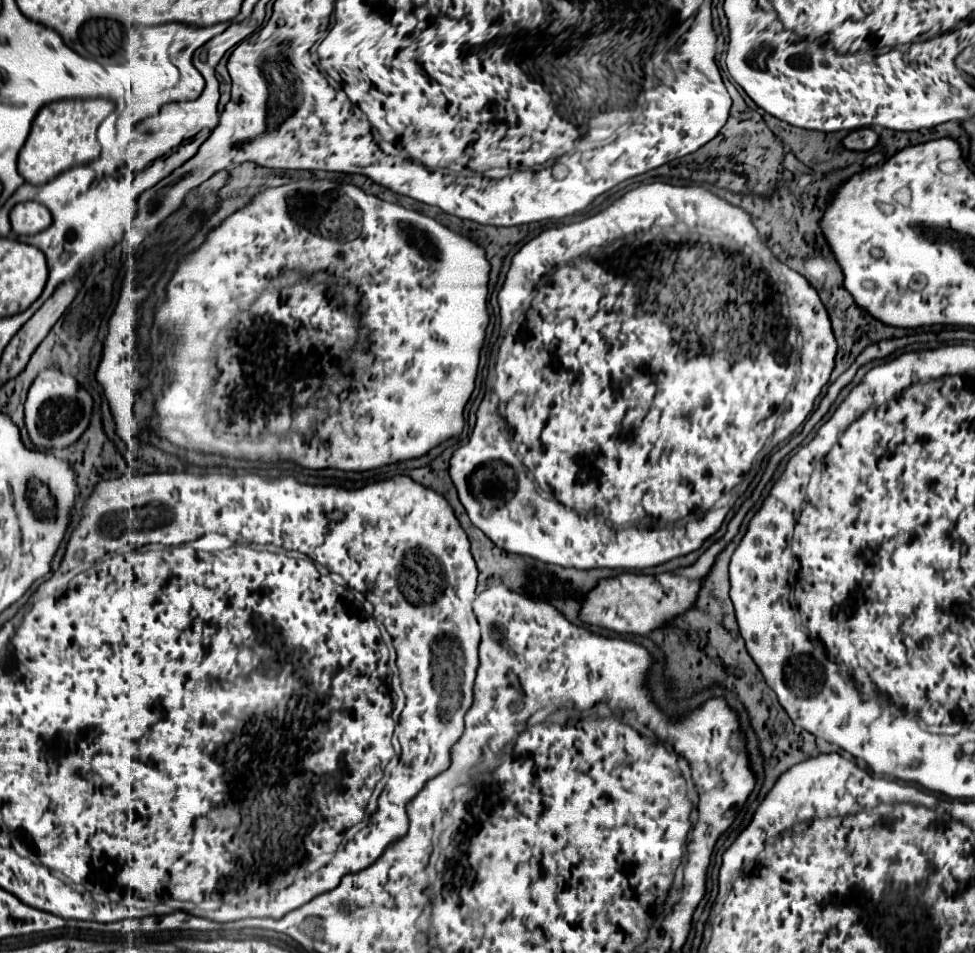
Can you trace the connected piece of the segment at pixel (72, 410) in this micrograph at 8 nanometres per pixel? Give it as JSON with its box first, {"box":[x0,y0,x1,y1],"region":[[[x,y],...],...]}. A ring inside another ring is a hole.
{"box":[24,369,92,449],"region":[[[58,369],[42,371],[26,397],[24,403],[24,425],[30,441],[40,449],[64,449],[78,441],[84,429],[90,423],[92,415],[92,397],[86,389],[80,389],[76,379]]]}

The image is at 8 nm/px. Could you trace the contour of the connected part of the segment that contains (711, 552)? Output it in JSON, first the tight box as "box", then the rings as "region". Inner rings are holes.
{"box":[580,337,908,635],"region":[[[900,337],[900,339],[882,339],[882,341],[876,343],[874,349],[872,349],[872,345],[868,345],[868,347],[856,357],[856,361],[852,363],[852,367],[850,367],[846,373],[842,373],[842,375],[828,387],[826,395],[820,399],[818,409],[810,415],[810,419],[806,420],[802,431],[798,434],[794,434],[796,437],[793,437],[786,446],[771,455],[760,482],[752,491],[750,498],[743,503],[734,517],[730,519],[726,533],[724,533],[716,543],[712,543],[712,545],[696,559],[694,565],[690,565],[690,567],[680,567],[680,569],[676,569],[676,571],[660,573],[660,575],[620,573],[620,575],[616,575],[616,577],[604,579],[602,583],[598,583],[598,587],[594,587],[594,591],[588,593],[586,599],[582,601],[580,621],[582,621],[584,625],[596,625],[596,627],[602,627],[602,629],[620,633],[620,635],[646,635],[646,633],[650,633],[652,629],[656,629],[656,627],[660,627],[662,623],[666,623],[668,619],[672,619],[672,617],[676,617],[678,613],[684,613],[688,607],[692,607],[692,605],[694,605],[694,599],[696,599],[696,595],[698,595],[698,589],[700,589],[700,581],[702,581],[702,579],[708,575],[708,571],[712,569],[716,555],[718,555],[718,553],[732,541],[732,537],[738,533],[740,523],[742,523],[746,513],[758,502],[762,491],[768,481],[773,478],[782,459],[796,448],[800,441],[803,441],[810,434],[817,422],[823,418],[824,413],[830,409],[832,401],[834,401],[836,395],[840,393],[840,389],[852,381],[852,377],[854,377],[854,373],[858,371],[858,367],[862,367],[864,363],[868,363],[868,361],[872,361],[872,359],[882,359],[882,357],[886,357],[886,355],[894,353],[896,349],[904,347],[906,343],[908,343],[906,337]]]}

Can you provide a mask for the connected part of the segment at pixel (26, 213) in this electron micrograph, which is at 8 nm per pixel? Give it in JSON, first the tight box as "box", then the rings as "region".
{"box":[10,201,52,235],"region":[[[36,201],[18,203],[10,213],[10,223],[14,235],[36,235],[52,223],[52,215],[46,207]]]}

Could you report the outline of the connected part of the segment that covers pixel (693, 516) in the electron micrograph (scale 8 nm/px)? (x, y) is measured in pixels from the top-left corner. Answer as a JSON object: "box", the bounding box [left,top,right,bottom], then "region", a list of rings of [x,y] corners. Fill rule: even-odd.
{"box":[450,183,838,569],"region":[[[666,183],[640,185],[628,191],[612,205],[606,211],[600,211],[584,221],[544,231],[536,239],[528,241],[514,255],[510,271],[507,272],[505,282],[498,293],[500,331],[508,327],[509,322],[514,323],[510,325],[508,335],[500,345],[498,361],[496,361],[494,393],[500,397],[500,405],[498,405],[498,397],[492,391],[486,393],[484,401],[478,407],[480,411],[478,421],[468,443],[456,449],[456,453],[450,459],[450,477],[458,489],[458,497],[466,507],[470,521],[478,529],[482,529],[486,537],[490,537],[500,549],[508,553],[530,555],[544,563],[576,567],[576,569],[592,569],[592,567],[644,569],[666,563],[674,557],[686,555],[702,547],[702,543],[720,529],[728,509],[731,509],[736,500],[743,495],[741,493],[747,490],[747,485],[759,471],[750,469],[760,469],[761,461],[779,443],[789,439],[802,425],[802,421],[810,415],[814,407],[814,399],[820,395],[822,385],[826,385],[830,379],[830,373],[834,369],[836,347],[838,347],[828,313],[816,289],[812,289],[802,275],[788,269],[786,265],[782,265],[782,272],[777,268],[780,262],[772,251],[766,249],[766,245],[762,245],[762,239],[758,237],[752,219],[746,211],[726,211],[726,207],[720,211],[718,205],[730,205],[730,203],[716,197],[714,193],[702,187],[674,187]],[[724,237],[734,239],[734,243],[740,243],[738,251],[732,249],[736,245],[732,241],[726,243]],[[750,311],[758,311],[758,315],[754,315],[756,321],[752,319],[750,323],[746,323],[746,319],[742,319],[742,323],[738,323],[738,315],[750,315]],[[514,315],[522,315],[522,319],[514,321]],[[498,413],[506,423],[504,427],[506,433],[502,431],[502,419],[498,419]],[[520,443],[534,443],[534,447],[538,447],[538,451],[544,453],[544,459],[538,461],[540,465],[532,469],[532,473],[536,471],[534,479],[540,491],[544,491],[544,483],[546,483],[548,489],[554,493],[554,499],[546,499],[540,495],[540,491],[534,491],[532,479],[528,475],[530,471],[522,467],[522,457],[526,453],[522,451],[520,455],[518,449]],[[678,519],[690,519],[690,521],[678,525],[676,523]]]}

